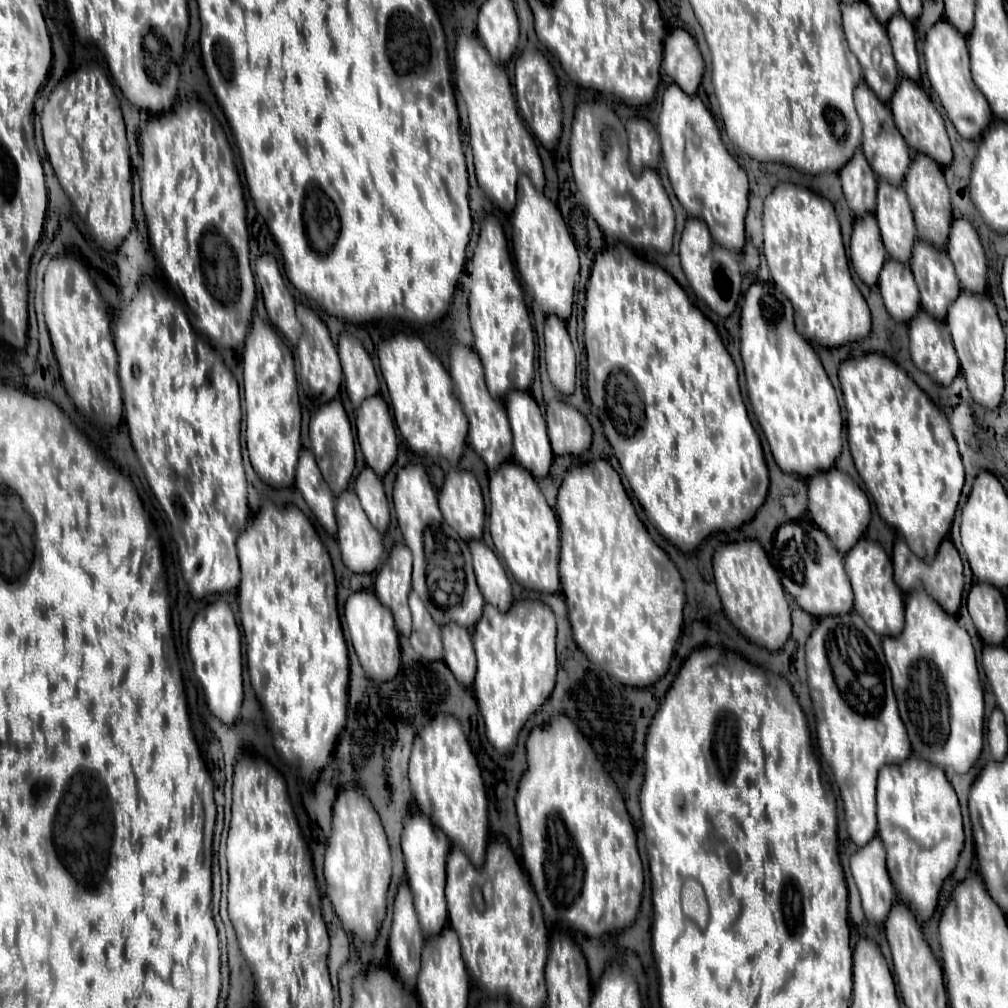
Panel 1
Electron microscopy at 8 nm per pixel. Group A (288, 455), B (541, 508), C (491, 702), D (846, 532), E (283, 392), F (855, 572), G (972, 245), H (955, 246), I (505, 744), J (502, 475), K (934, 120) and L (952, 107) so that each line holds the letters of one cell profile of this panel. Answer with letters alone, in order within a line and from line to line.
A E
B J
C I
D
F
G H
K
L

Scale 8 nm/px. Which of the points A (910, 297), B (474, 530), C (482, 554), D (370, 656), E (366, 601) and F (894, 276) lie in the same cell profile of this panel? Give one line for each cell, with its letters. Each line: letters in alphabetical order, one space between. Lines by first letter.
A F
B
C
D E

